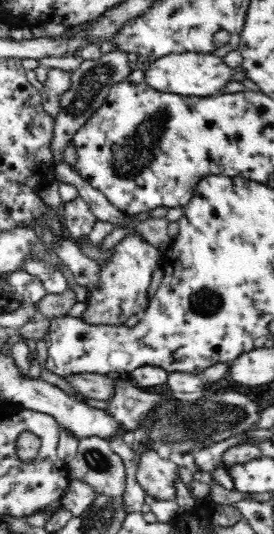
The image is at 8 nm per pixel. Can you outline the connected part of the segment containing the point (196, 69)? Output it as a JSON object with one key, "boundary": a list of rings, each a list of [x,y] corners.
{"boundary":[[[172,53],[150,61],[143,69],[144,83],[156,91],[177,93],[180,96],[209,97],[230,82],[233,70],[224,64],[220,56],[204,53]]]}

